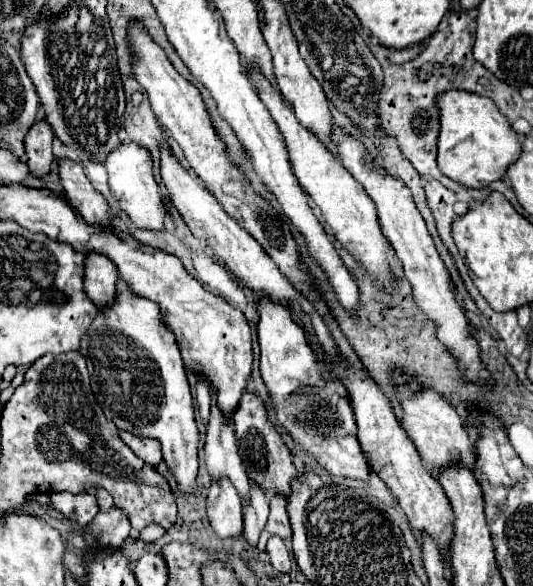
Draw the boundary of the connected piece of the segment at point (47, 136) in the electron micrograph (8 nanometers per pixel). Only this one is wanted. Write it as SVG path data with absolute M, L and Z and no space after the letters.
M47 121L35 123L27 137L25 137L25 155L31 175L37 179L43 179L49 175L53 165L53 153L51 153L51 141L53 141L53 129Z

